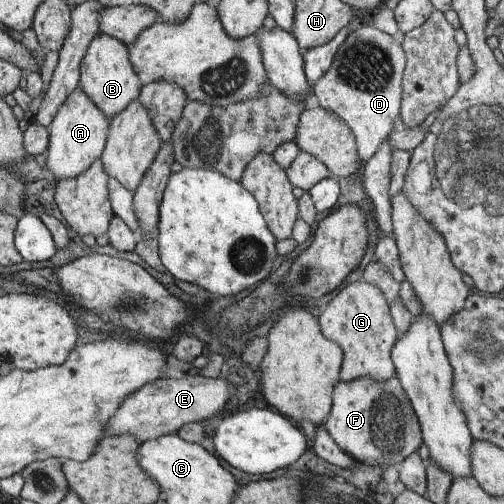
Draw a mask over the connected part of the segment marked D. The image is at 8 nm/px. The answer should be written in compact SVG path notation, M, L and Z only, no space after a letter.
M363 20L346 36L328 72L312 84L319 106L337 114L354 133L360 161L370 160L399 126L405 64L402 46L374 25L364 25Z

